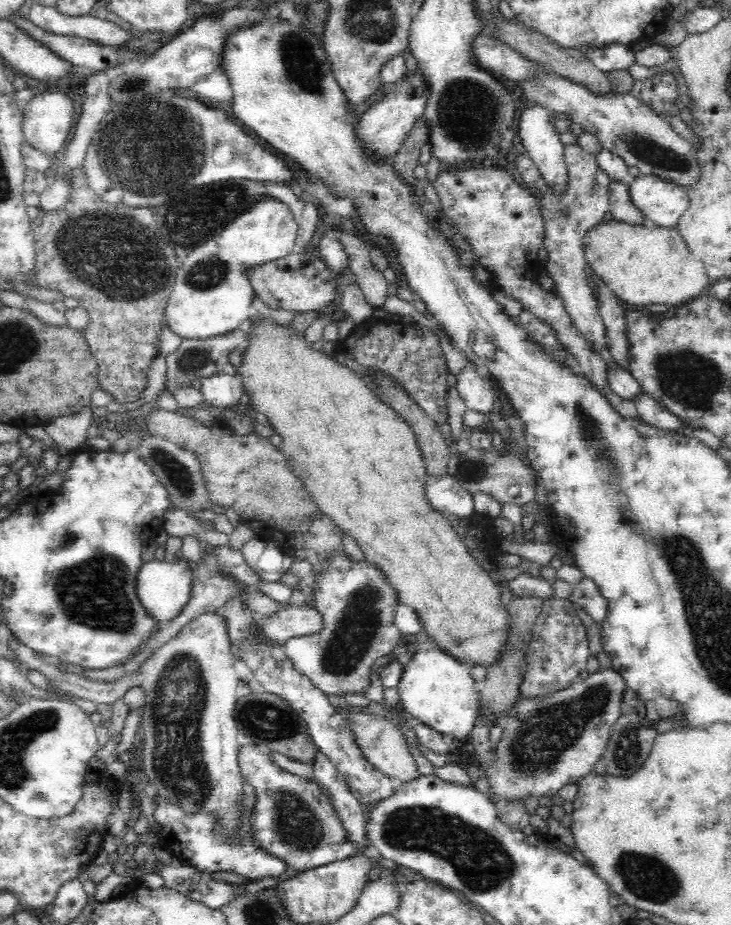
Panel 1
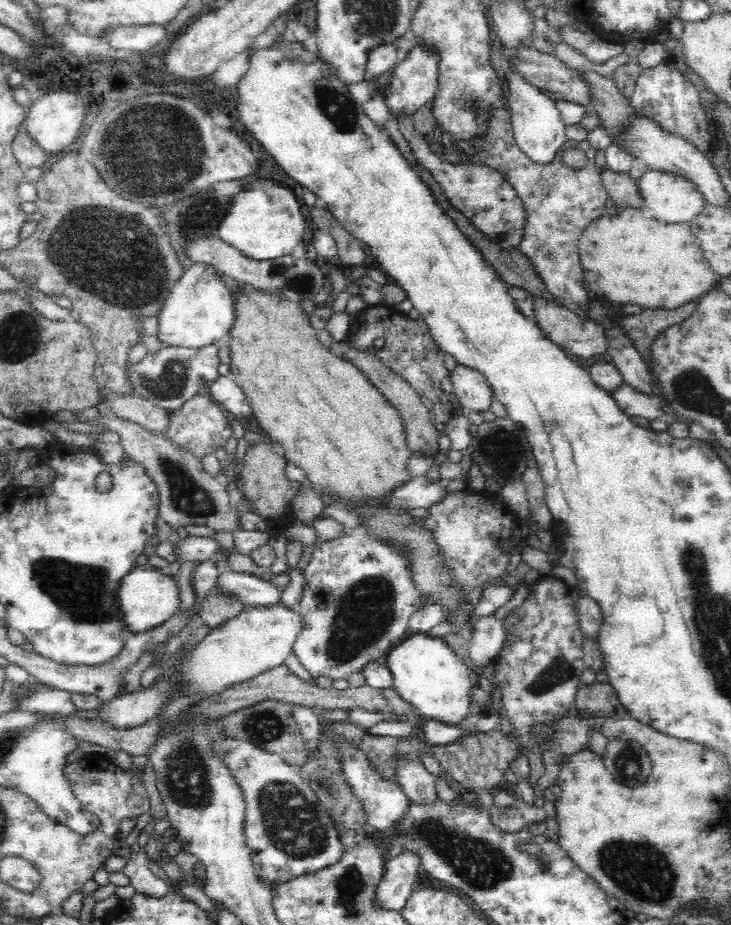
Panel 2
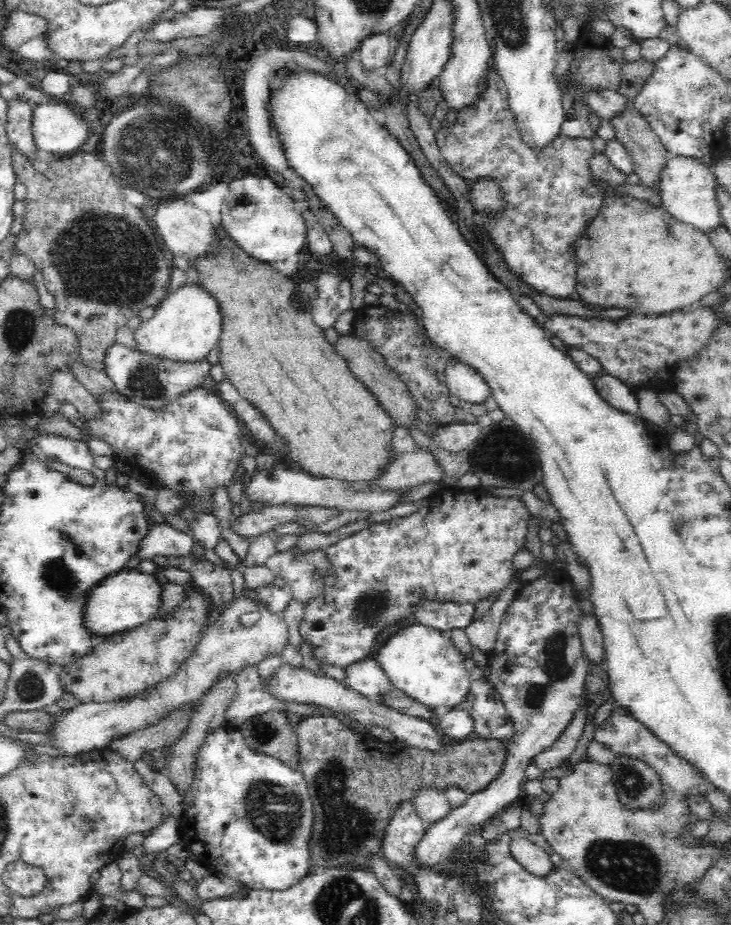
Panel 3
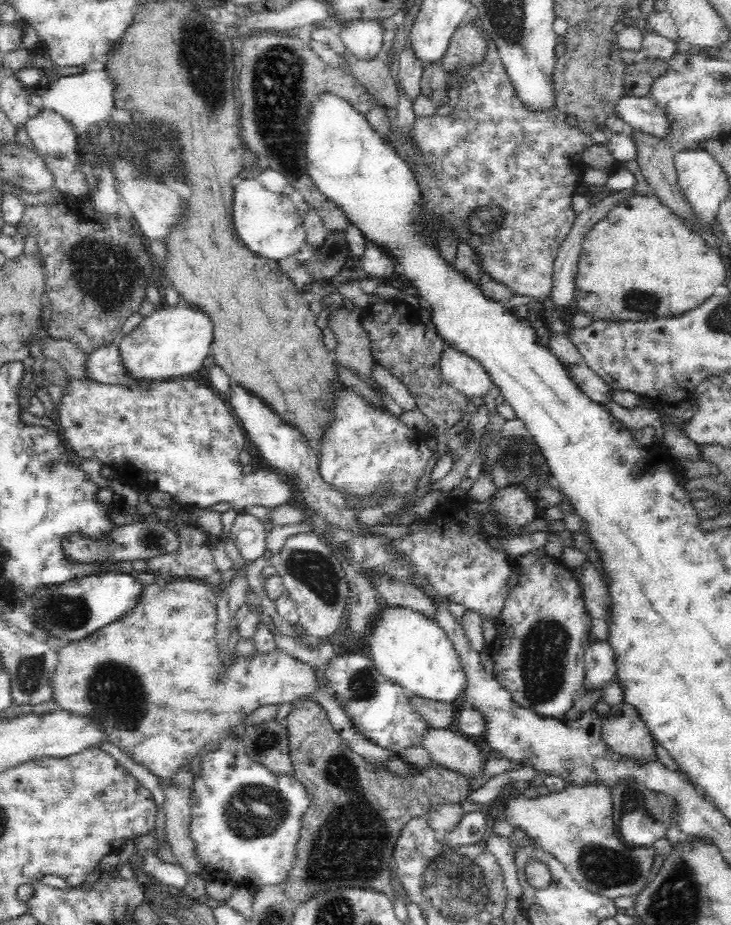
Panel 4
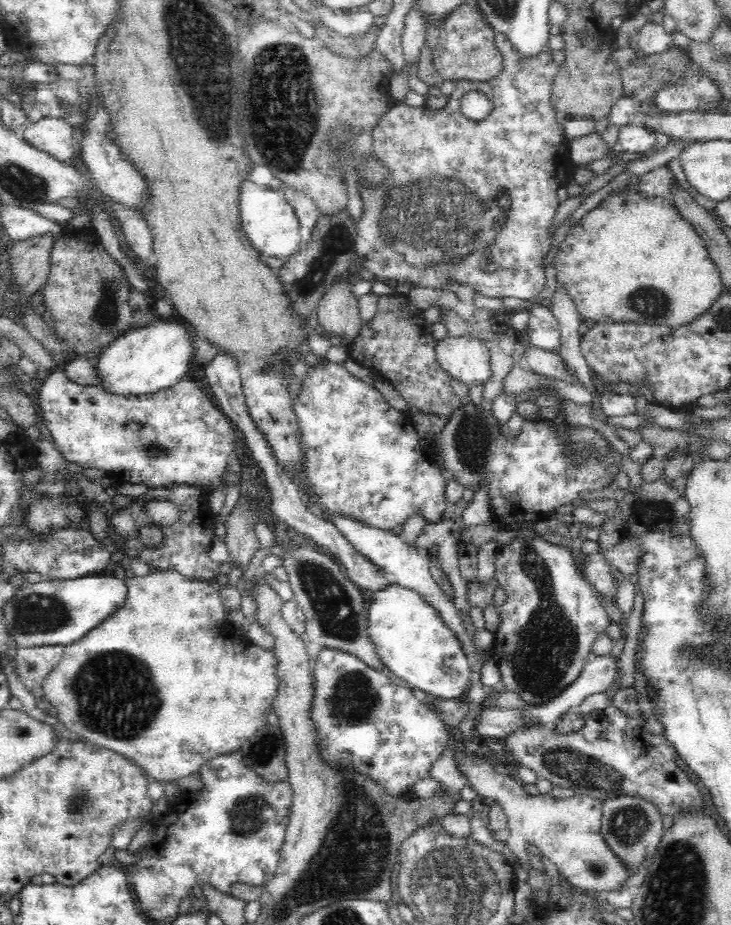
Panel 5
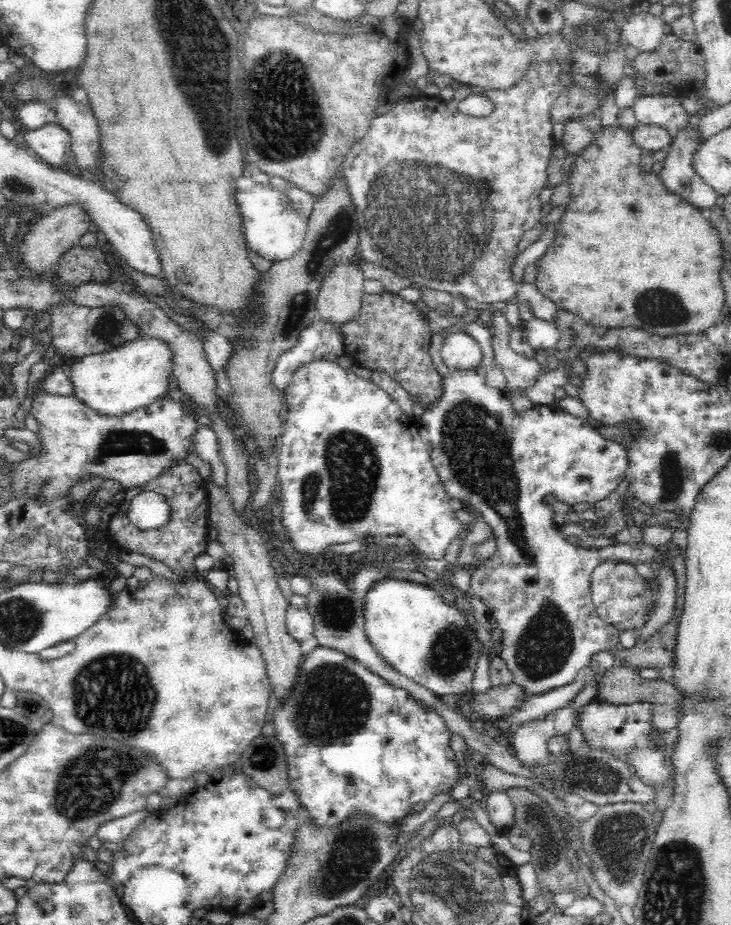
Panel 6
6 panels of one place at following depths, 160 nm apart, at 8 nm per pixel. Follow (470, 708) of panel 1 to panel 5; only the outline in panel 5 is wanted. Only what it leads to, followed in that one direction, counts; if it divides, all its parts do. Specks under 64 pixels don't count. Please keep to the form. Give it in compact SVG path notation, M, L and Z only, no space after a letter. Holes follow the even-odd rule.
M392 584L386 590L373 593L368 614L366 630L386 671L402 679L411 689L418 688L426 695L442 700L460 699L462 694L466 694L471 679L469 659L466 658L452 631L445 627L438 612L426 604L417 592Z

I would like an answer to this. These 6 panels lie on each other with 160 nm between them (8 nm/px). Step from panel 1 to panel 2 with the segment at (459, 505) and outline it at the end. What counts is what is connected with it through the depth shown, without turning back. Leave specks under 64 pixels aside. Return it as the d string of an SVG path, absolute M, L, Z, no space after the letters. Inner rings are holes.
M418 475L394 490L389 502L390 507L430 509L444 502L450 494L448 481L440 478L437 482L432 482L427 475Z

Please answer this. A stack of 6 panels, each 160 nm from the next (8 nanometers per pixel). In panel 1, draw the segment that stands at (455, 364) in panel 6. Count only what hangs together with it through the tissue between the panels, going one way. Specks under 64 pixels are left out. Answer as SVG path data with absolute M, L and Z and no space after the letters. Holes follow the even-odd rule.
M468 364L456 377L457 392L467 408L485 414L490 413L495 397L491 380L484 372Z

